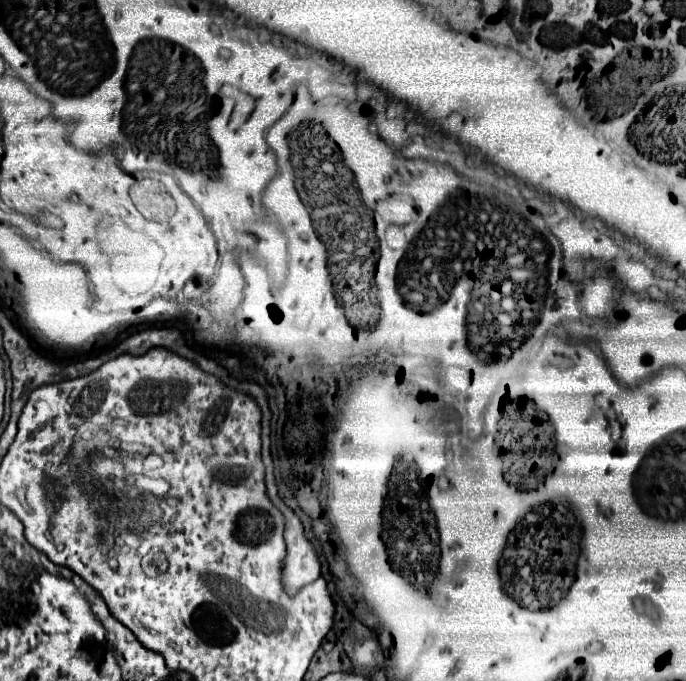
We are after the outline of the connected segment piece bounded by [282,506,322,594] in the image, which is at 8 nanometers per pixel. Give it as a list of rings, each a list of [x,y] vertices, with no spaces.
[[[286,506],[284,510],[286,516],[286,548],[288,548],[288,558],[286,558],[286,568],[284,568],[284,588],[288,594],[296,594],[298,588],[314,582],[320,576],[320,560],[310,544],[302,520],[296,516],[292,508]]]

